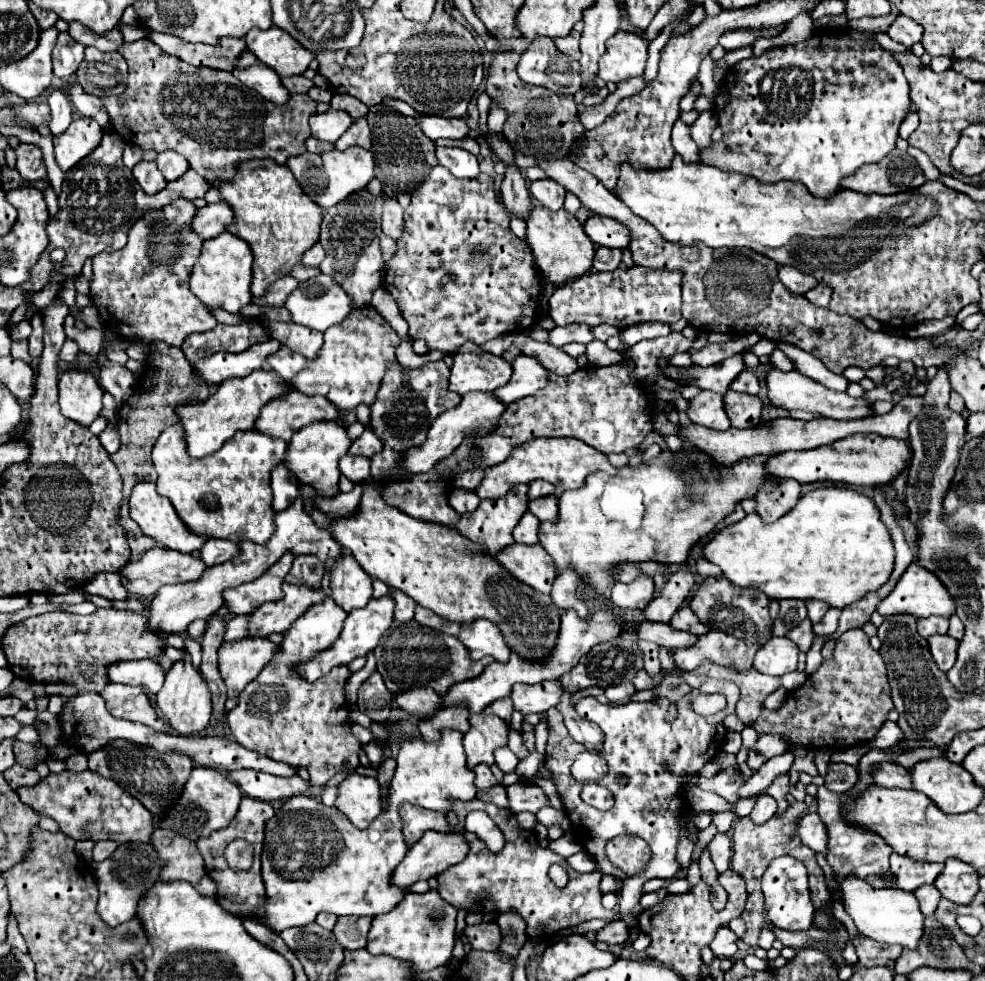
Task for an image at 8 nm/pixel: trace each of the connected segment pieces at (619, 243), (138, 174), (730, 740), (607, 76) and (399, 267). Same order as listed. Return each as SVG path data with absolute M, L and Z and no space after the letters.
M595 214L595 218L591 218L591 222L587 222L587 226L583 226L587 236L591 238L591 242L599 244L599 246L609 246L609 248L627 248L631 242L631 232L629 228L625 228L625 224L607 218L607 216L599 216Z
M139 162L133 168L133 176L135 176L135 180L139 182L139 186L143 188L145 194L157 194L167 184L167 180L163 178L163 174L155 166L155 162Z
M728 732L726 735L723 750L728 753L736 754L742 746L742 737L740 733Z
M619 30L607 42L607 52L599 60L599 76L605 82L625 82L641 76L647 62L647 40L633 32Z
M435 166L429 172L427 180L413 190L411 204L403 212L403 234L397 240L397 252L385 262L383 286L395 298L395 302L397 302L405 322L409 324L409 336L413 340L423 338L431 350L447 350L447 352L457 350L467 340L477 342L477 344L485 344L487 340L503 336L503 334L529 330L535 324L535 320L537 320L537 306L539 306L539 294L541 294L541 278L537 274L535 260L533 260L531 252L527 250L527 244L523 240L519 240L511 232L511 228L509 228L509 214L499 204L499 198L497 198L495 186L493 186L493 178L489 174L479 174L473 180L461 180L461 178L455 178L453 174L449 174L449 170L443 170L443 166Z

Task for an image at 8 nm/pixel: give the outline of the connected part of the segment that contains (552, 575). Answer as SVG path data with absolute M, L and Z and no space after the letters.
M513 544L507 550L501 550L495 558L501 562L503 568L511 570L511 574L515 574L515 578L519 578L521 582L527 582L543 594L551 592L551 586L557 578L557 570L551 556L543 550L541 544Z

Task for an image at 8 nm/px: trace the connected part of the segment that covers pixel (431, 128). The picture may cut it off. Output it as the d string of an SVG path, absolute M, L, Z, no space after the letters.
M423 116L417 120L421 130L425 132L427 138L437 140L437 138L451 138L451 140L463 140L469 138L469 126L465 124L463 118L431 118Z

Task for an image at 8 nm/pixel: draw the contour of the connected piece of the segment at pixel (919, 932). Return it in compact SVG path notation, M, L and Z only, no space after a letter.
M855 874L843 880L841 896L845 912L853 918L857 930L877 942L885 944L901 944L905 948L915 950L919 938L923 936L923 914L919 910L919 902L913 894L907 894L895 886L889 888L873 888L865 880L859 880Z

